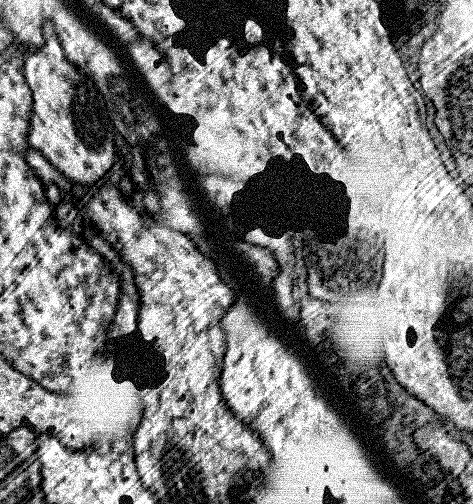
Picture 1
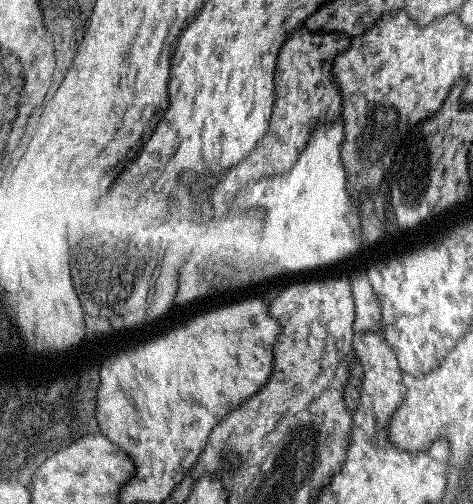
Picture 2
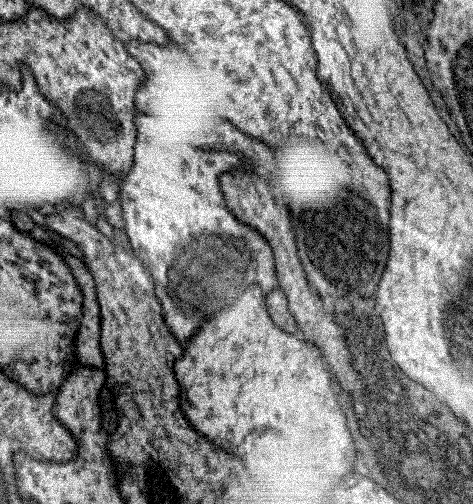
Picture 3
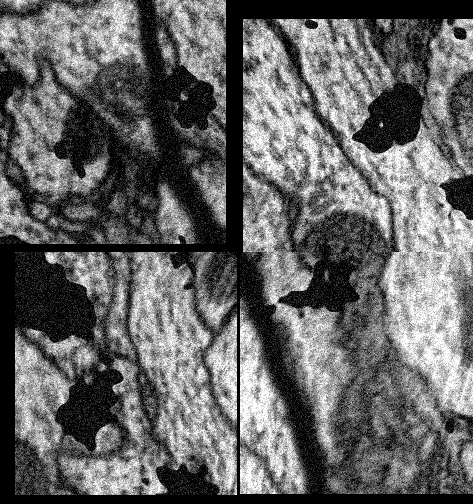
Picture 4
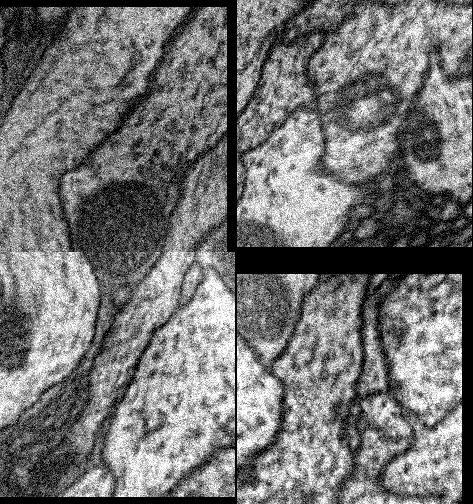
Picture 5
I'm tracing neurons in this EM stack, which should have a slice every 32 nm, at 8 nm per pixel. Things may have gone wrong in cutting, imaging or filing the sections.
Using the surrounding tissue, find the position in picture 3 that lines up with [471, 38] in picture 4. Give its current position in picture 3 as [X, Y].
[472, 2]

